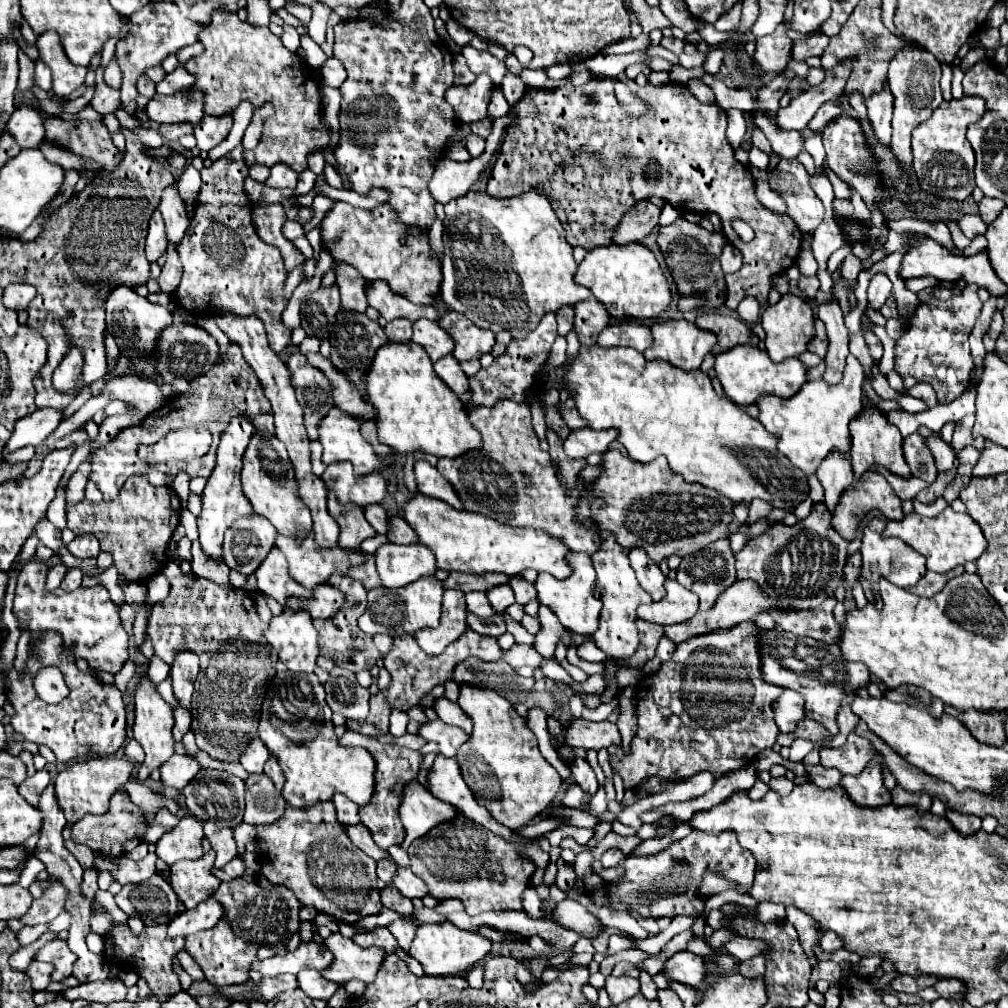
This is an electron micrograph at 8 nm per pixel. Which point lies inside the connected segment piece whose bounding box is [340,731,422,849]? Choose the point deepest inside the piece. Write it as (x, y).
(395, 766)

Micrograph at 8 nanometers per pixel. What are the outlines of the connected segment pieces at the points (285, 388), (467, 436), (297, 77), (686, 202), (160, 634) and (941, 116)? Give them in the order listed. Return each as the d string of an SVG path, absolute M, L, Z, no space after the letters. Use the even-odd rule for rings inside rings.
M218 315L216 317L218 327L230 337L230 341L238 343L244 359L248 361L248 365L254 369L254 373L260 379L260 385L264 389L266 399L272 403L272 411L274 411L274 425L276 425L276 437L286 445L288 455L290 455L290 463L294 467L294 475L296 475L296 483L298 483L298 495L302 497L302 501L310 507L312 511L312 521L314 521L314 541L320 547L336 547L338 545L338 535L340 535L340 527L336 523L336 519L328 513L326 509L326 485L320 477L316 477L312 473L310 467L310 449L308 449L308 435L306 435L306 427L304 427L304 411L300 407L300 403L296 401L294 395L294 387L292 387L292 375L290 369L286 367L286 363L280 361L280 357L270 349L268 341L266 341L266 331L262 327L260 319L254 317L236 317L236 315Z
M418 343L382 345L364 373L364 385L370 403L376 407L378 441L390 445L396 453L424 449L436 457L458 457L482 447L482 439L468 421L464 405L436 375L430 357Z
M224 7L214 9L212 21L200 31L198 41L204 45L204 53L188 60L184 67L198 81L194 81L194 89L202 91L204 113L232 113L242 99L250 99L256 107L272 101L276 113L264 121L261 139L253 150L255 158L268 167L286 163L298 173L308 169L306 155L328 145L326 127L318 115L322 99L316 71L304 65L296 53L290 53L268 27L250 27Z
M600 75L599 78L594 78L580 87L570 85L566 81L557 89L530 89L516 105L518 111L516 123L512 123L506 129L500 155L488 179L488 195L514 197L520 191L530 191L530 189L546 195L566 213L572 231L568 243L572 247L580 245L588 251L612 243L622 213L622 203L614 203L614 199L622 199L622 195L626 195L626 203L634 203L634 195L658 195L660 199L666 199L666 203L670 203L680 213L702 213L702 215L716 213L722 219L724 235L744 255L742 269L738 273L726 275L726 307L734 311L736 305L746 295L756 297L758 303L766 307L768 291L772 287L770 281L772 275L778 275L780 271L784 273L790 267L790 261L796 259L796 223L788 215L776 215L764 209L756 201L754 177L740 161L736 161L734 151L726 139L726 111L722 111L718 105L704 105L686 87L670 83L664 89L664 95L656 91L652 99L646 99L648 109L640 117L632 117L624 113L624 109L620 107L612 83L614 83L612 77ZM586 97L594 97L598 105L586 105ZM650 157L658 159L662 165L662 177L654 183L646 183L642 179L644 165ZM734 219L742 219L754 229L756 237L752 243L744 243L736 235L736 231L732 229Z
M172 559L166 561L162 573L170 581L170 593L152 607L146 629L152 637L154 653L164 661L172 661L178 649L190 649L200 655L202 663L190 707L196 745L212 759L240 763L240 755L248 743L258 737L260 705L266 685L276 673L278 655L274 651L258 653L260 649L268 649L260 641L268 623L260 621L254 599L244 589L232 585L220 587L194 573L182 573L178 565L172 565Z
M968 97L944 101L928 121L920 123L912 133L914 171L924 191L942 199L964 201L974 189L974 151L966 139L966 129L974 119L980 119L984 111L982 97ZM948 177L954 177L954 185L948 187Z

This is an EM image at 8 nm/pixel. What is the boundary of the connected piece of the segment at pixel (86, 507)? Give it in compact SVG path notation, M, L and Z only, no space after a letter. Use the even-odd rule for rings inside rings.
M134 475L120 489L116 501L88 503L80 501L68 511L68 529L76 535L94 533L100 541L100 549L112 553L114 565L120 575L130 581L146 581L158 573L158 565L164 563L166 545L180 523L180 501L168 487L154 487L146 479Z

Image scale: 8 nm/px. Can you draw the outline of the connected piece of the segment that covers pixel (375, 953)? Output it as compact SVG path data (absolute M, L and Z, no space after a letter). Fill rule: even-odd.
M332 933L328 939L324 939L324 945L332 951L334 959L328 967L320 971L320 975L340 985L352 979L360 979L366 985L372 983L380 963L384 961L382 951L378 951L378 947L364 949L352 939L342 937L340 933Z

